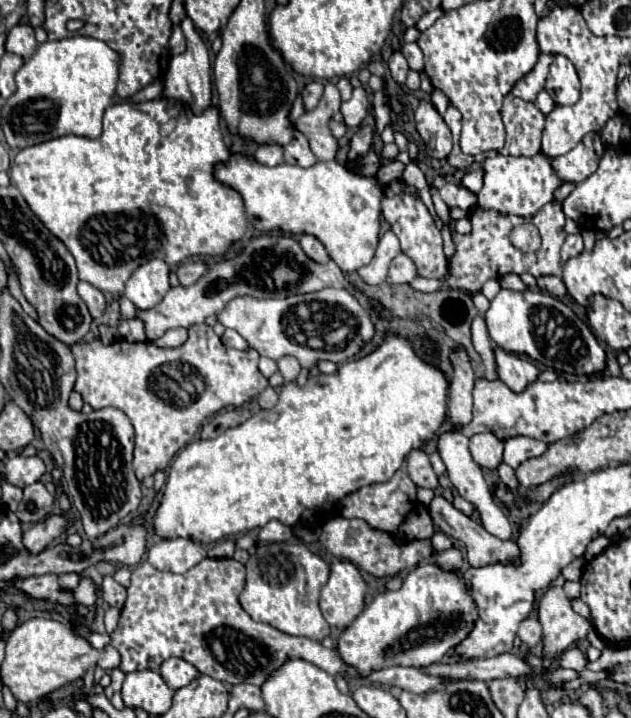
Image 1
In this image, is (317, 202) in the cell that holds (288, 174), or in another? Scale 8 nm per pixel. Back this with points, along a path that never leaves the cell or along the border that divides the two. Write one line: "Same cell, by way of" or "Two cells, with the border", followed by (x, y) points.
Same cell, by way of (300, 191)

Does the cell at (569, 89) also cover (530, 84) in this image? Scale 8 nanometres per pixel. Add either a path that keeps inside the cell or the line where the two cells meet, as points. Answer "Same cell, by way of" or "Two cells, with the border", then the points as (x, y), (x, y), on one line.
Two cells, with the border (544, 90), (546, 78), (549, 74), (549, 69), (551, 63), (553, 62), (554, 56)

